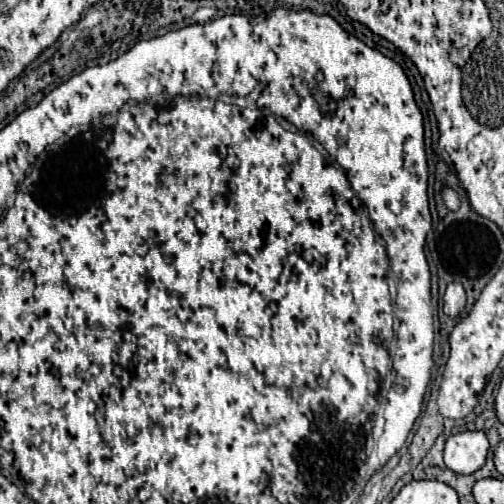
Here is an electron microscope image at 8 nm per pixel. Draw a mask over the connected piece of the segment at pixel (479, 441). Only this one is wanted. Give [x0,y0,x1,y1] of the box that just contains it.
[445,431,487,475]

